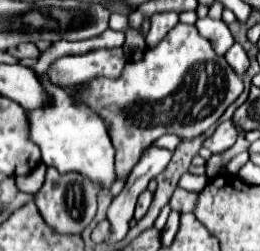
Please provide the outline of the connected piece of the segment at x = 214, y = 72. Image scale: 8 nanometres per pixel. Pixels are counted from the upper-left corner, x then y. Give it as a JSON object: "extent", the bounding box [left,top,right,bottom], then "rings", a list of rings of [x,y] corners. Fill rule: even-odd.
{"extent":[69,23,243,179],"rings":[[[177,23],[155,49],[147,49],[143,61],[129,61],[119,79],[97,77],[87,85],[69,93],[111,123],[117,179],[125,179],[141,151],[161,135],[175,133],[181,139],[193,139],[205,133],[243,91],[241,77],[229,67],[225,57],[217,57],[195,25],[183,23]]]}

